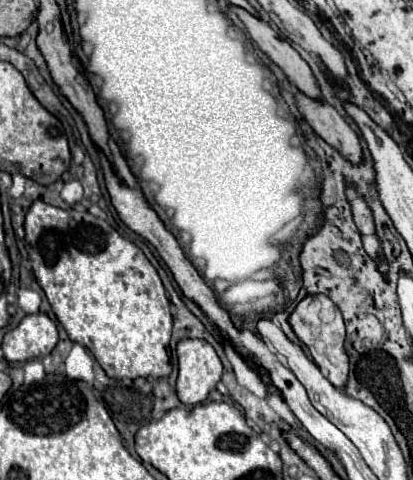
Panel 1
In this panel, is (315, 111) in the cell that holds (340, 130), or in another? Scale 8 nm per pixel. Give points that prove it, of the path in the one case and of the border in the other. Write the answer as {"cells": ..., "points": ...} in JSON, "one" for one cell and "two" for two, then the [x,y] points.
{"cells":"one","points":[[327,120]]}

